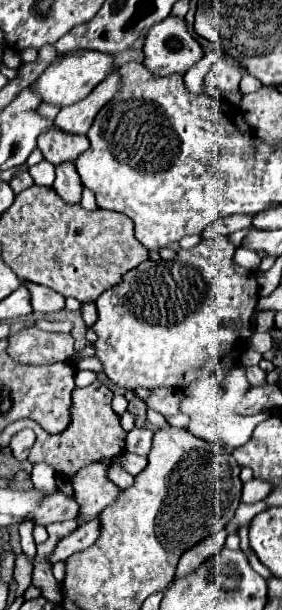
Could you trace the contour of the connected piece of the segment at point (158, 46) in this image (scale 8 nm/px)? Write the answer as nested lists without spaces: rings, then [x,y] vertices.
[[[167,16],[147,32],[143,52],[143,64],[153,76],[185,74],[203,58],[203,50],[187,32],[185,20],[173,16]]]

